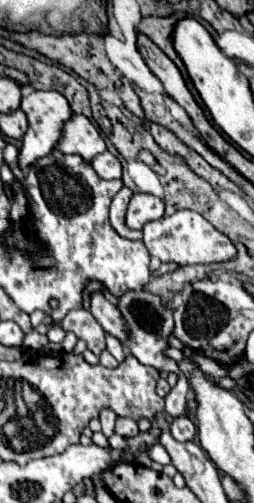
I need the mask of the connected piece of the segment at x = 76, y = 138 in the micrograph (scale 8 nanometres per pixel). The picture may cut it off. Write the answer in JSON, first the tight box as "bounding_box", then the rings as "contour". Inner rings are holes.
{"bounding_box":[56,115,106,161],"contour":[[[72,115],[64,123],[64,133],[56,143],[56,149],[66,155],[80,155],[84,161],[92,161],[98,153],[106,151],[100,131],[84,115]]]}

